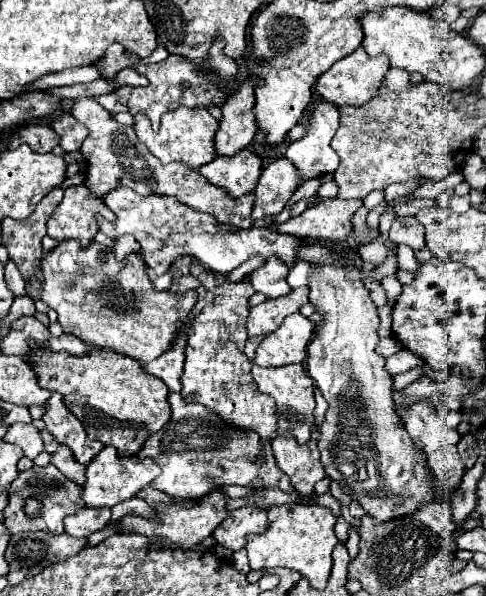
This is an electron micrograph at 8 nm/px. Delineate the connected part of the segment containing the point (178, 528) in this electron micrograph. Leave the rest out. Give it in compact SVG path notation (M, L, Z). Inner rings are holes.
M213 490L207 496L203 496L203 500L199 504L195 504L191 508L181 508L181 506L175 506L175 504L171 504L171 506L165 506L165 504L157 506L161 522L149 522L145 518L127 516L127 518L123 518L119 522L119 526L121 526L121 532L127 532L127 534L135 532L135 534L147 536L159 548L167 548L169 544L177 544L179 548L187 550L187 548L191 548L195 544L201 544L207 536L211 536L213 530L229 516L229 512L225 510L225 504L227 504L225 494L221 490Z

